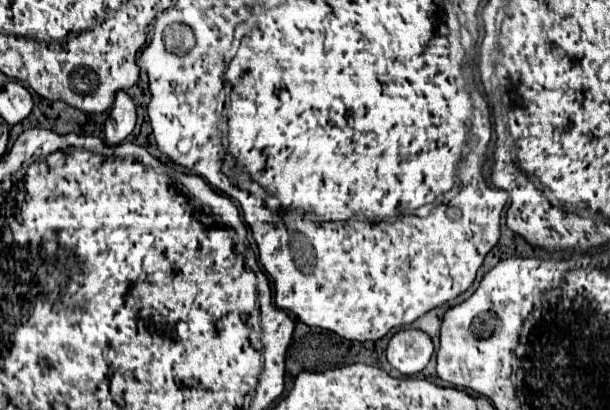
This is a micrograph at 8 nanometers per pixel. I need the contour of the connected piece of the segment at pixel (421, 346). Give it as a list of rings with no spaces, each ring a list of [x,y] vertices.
[[[402,329],[398,331],[386,349],[388,361],[402,375],[420,373],[434,353],[430,337],[420,329]]]

